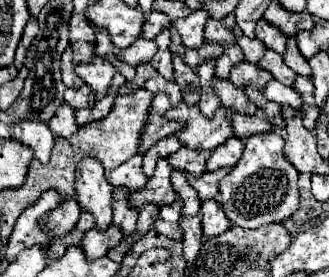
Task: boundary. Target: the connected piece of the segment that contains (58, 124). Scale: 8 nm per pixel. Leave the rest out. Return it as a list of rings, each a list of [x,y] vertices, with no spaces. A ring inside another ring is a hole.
[[[60,106],[54,114],[54,118],[48,122],[48,128],[52,130],[54,136],[60,136],[60,138],[70,138],[78,126],[76,126],[76,120],[74,120],[74,110],[70,106]]]

